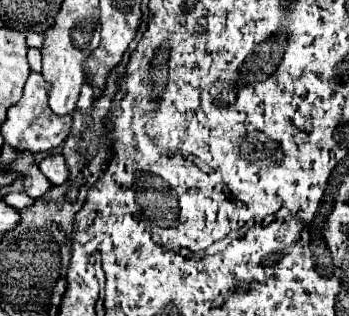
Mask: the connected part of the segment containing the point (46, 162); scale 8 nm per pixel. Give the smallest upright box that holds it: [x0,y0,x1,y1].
[39,154,67,184]

